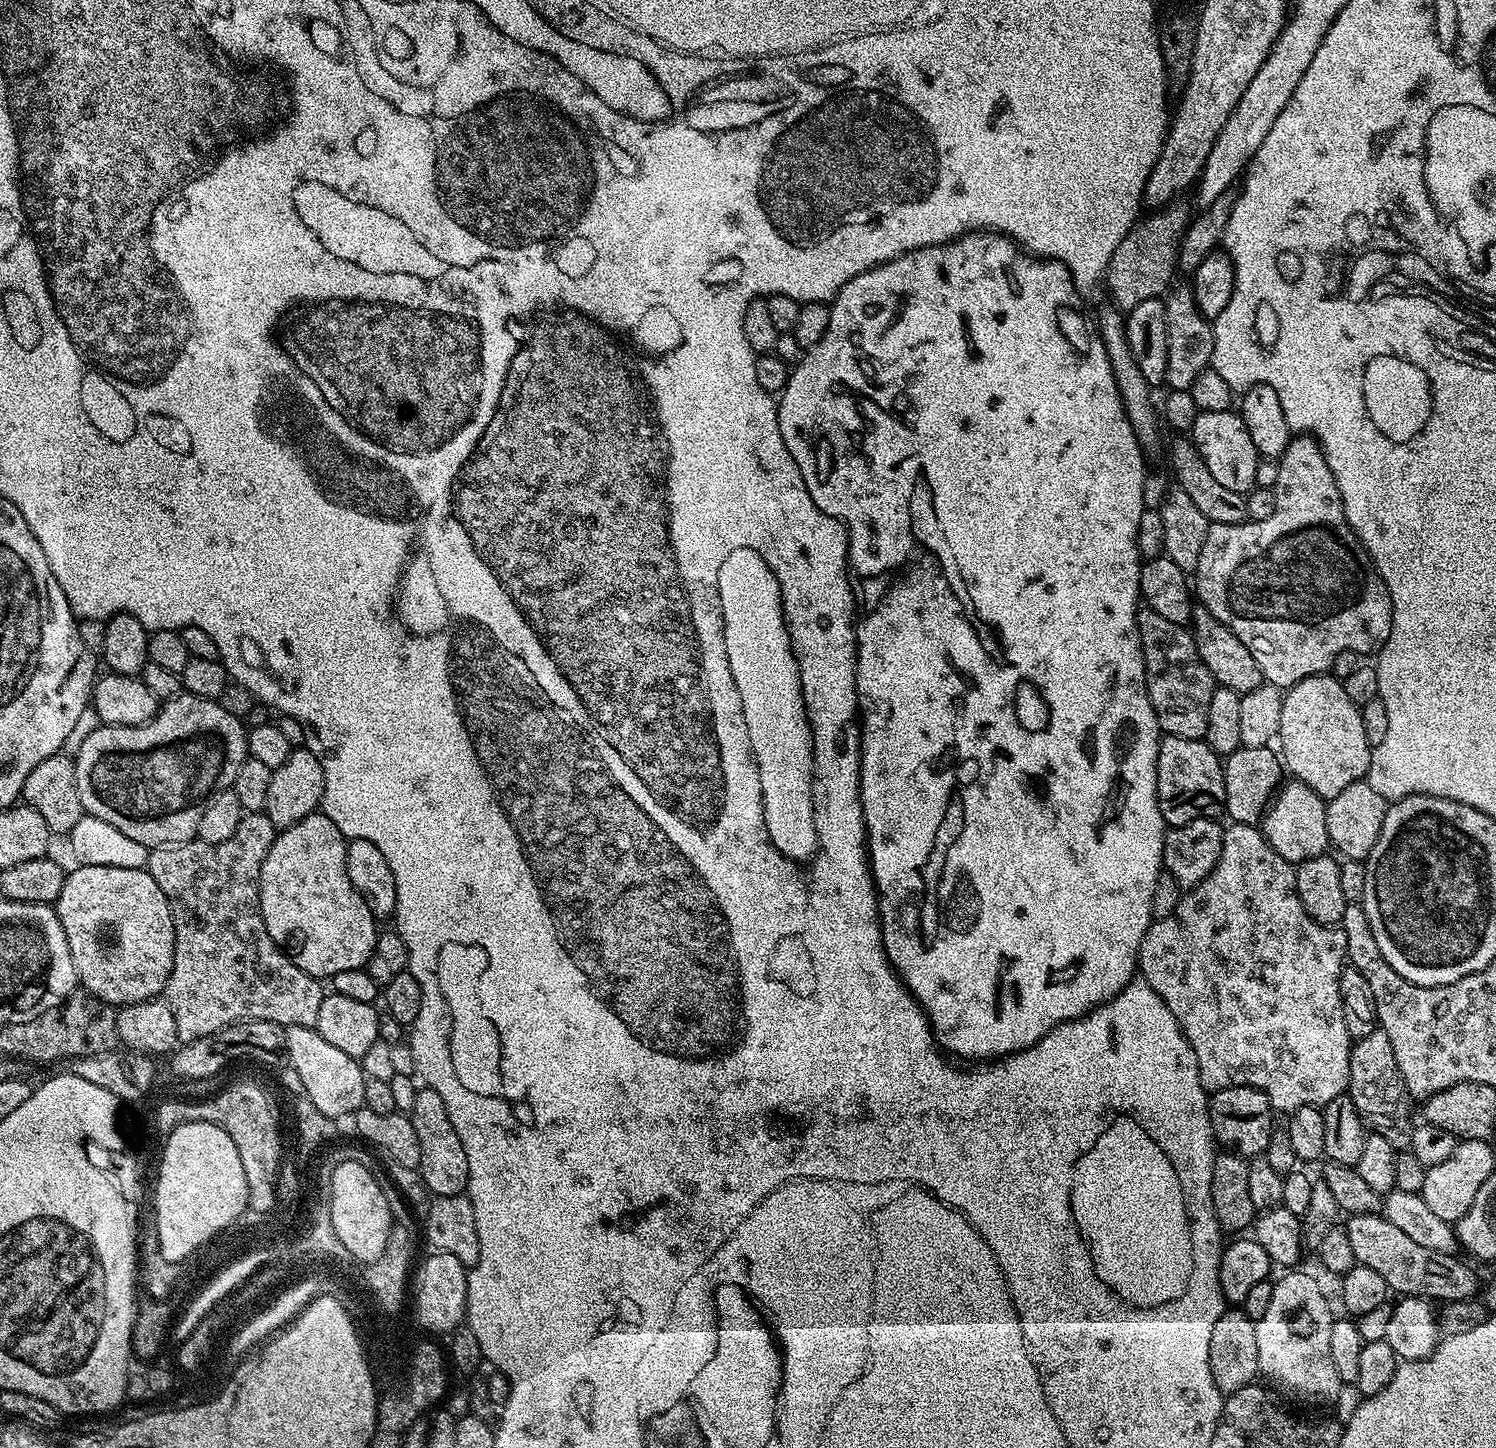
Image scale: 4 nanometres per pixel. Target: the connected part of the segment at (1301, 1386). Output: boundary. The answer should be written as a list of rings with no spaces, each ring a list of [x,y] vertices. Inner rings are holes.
[[[1288,1270],[1284,1277],[1278,1279],[1272,1285],[1270,1294],[1270,1307],[1266,1314],[1256,1321],[1256,1333],[1258,1334],[1258,1366],[1260,1376],[1268,1379],[1269,1385],[1277,1384],[1288,1392],[1297,1392],[1304,1396],[1308,1404],[1335,1405],[1340,1389],[1338,1370],[1334,1370],[1334,1361],[1330,1359],[1330,1330],[1334,1313],[1328,1309],[1328,1300],[1320,1289],[1320,1284],[1308,1272],[1296,1272],[1300,1270]]]

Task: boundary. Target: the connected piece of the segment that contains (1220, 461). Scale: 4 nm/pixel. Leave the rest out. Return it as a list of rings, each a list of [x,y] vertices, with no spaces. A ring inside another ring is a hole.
[[[1239,411],[1201,412],[1197,416],[1190,433],[1202,462],[1206,462],[1210,474],[1214,474],[1217,482],[1222,482],[1226,490],[1234,490],[1247,494],[1257,487],[1256,471],[1262,464],[1262,457],[1254,450],[1254,441],[1246,431],[1246,422],[1242,422]]]

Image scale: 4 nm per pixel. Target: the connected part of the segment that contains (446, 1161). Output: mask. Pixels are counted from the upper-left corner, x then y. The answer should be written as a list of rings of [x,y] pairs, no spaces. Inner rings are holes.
[[[421,1087],[414,1098],[410,1115],[422,1150],[418,1175],[424,1179],[425,1186],[432,1191],[433,1197],[461,1195],[468,1187],[470,1166],[466,1162],[462,1138],[458,1138],[458,1130],[454,1130],[450,1114],[446,1114],[446,1102],[442,1102],[442,1098],[433,1088]]]

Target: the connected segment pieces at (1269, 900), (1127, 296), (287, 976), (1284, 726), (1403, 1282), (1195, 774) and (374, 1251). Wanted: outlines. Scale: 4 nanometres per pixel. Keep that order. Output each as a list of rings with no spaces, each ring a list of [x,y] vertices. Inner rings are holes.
[[[1232,822],[1224,828],[1222,854],[1214,870],[1210,870],[1210,874],[1202,882],[1198,882],[1198,886],[1187,889],[1181,895],[1173,912],[1168,916],[1153,919],[1142,938],[1141,948],[1144,950],[1144,956],[1152,952],[1152,976],[1142,979],[1155,990],[1158,998],[1162,998],[1162,1002],[1166,1002],[1166,1006],[1170,1006],[1170,1014],[1174,1014],[1178,1026],[1183,1030],[1184,1037],[1190,1042],[1195,1057],[1198,1058],[1199,1081],[1202,1082],[1205,1092],[1211,1094],[1234,1086],[1258,1089],[1266,1093],[1275,1111],[1290,1114],[1306,1105],[1323,1108],[1347,1091],[1350,1054],[1354,1041],[1346,1030],[1346,1018],[1342,1018],[1342,994],[1338,994],[1338,978],[1346,967],[1346,934],[1343,927],[1319,924],[1314,922],[1314,918],[1310,918],[1310,914],[1306,914],[1302,898],[1298,898],[1295,867],[1286,858],[1282,858],[1282,854],[1278,854],[1274,846],[1270,846],[1270,842],[1266,842],[1263,831],[1257,825]],[[1164,924],[1180,924],[1180,928],[1184,928],[1180,944],[1176,944],[1176,936],[1172,936],[1172,932],[1168,932]]]
[[[1173,202],[1159,210],[1153,211],[1152,216],[1141,219],[1133,224],[1132,229],[1118,242],[1114,254],[1108,263],[1106,273],[1106,288],[1112,295],[1111,303],[1121,312],[1134,310],[1146,298],[1163,297],[1173,287],[1172,275],[1177,275],[1178,265],[1176,256],[1180,253],[1180,243],[1184,231],[1190,223],[1188,208],[1181,202]]]
[[[264,811],[245,812],[238,830],[226,842],[211,844],[194,839],[187,844],[167,844],[148,853],[147,872],[158,882],[158,890],[166,894],[172,908],[174,922],[174,962],[168,985],[163,995],[174,1013],[178,1038],[184,1044],[206,1038],[233,1022],[265,1020],[281,1024],[284,1028],[306,1026],[315,1028],[318,1006],[322,1006],[326,992],[320,989],[321,981],[306,974],[284,954],[270,938],[260,909],[260,875],[262,862],[274,846],[278,829]]]
[[[1331,674],[1311,676],[1284,692],[1278,737],[1283,767],[1325,801],[1368,775],[1372,747],[1366,742],[1360,709],[1361,705],[1350,702],[1343,683]]]
[[[1358,1214],[1348,1216],[1343,1225],[1346,1238],[1354,1250],[1357,1264],[1370,1266],[1377,1274],[1386,1278],[1393,1293],[1400,1292],[1401,1297],[1422,1296],[1429,1302],[1447,1302],[1450,1300],[1470,1300],[1477,1295],[1480,1280],[1468,1264],[1459,1260],[1459,1255],[1450,1252],[1430,1250],[1427,1246],[1418,1246],[1407,1234],[1402,1234],[1394,1222],[1382,1214]]]
[[[1164,736],[1158,746],[1156,793],[1165,825],[1177,828],[1186,822],[1219,817],[1224,812],[1226,802],[1221,757],[1204,740]]]
[[[348,1160],[337,1166],[332,1182],[332,1214],[334,1232],[354,1258],[371,1262],[382,1258],[393,1223],[386,1194],[360,1160]]]

